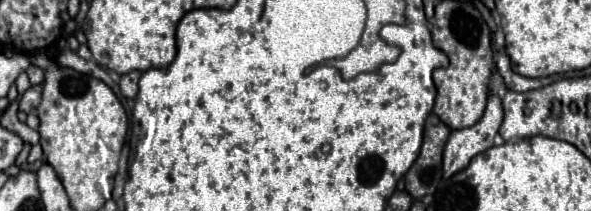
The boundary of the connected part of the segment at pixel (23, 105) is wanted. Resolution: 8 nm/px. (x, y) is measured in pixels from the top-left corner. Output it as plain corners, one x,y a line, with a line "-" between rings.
30,87
30,89
22,95
20,105
18,105
18,111
22,111
22,113
34,111
34,109
38,107
38,103
40,103
40,91
42,91
42,87

